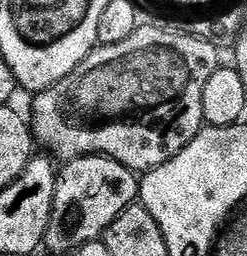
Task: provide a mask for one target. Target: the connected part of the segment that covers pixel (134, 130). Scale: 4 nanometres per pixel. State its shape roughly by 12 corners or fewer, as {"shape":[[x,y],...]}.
{"shape":[[148,26],[31,97],[60,162],[137,174],[205,127],[222,67],[201,36]]}

